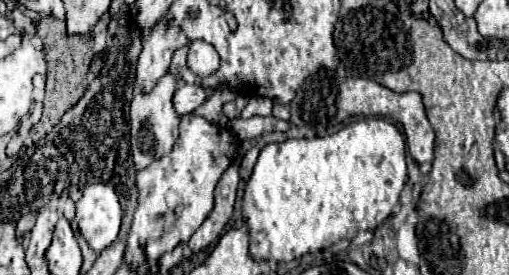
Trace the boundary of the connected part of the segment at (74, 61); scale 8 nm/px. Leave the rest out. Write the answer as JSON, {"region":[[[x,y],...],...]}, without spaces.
{"region":[[[42,17],[40,23],[38,23],[38,37],[44,41],[44,51],[46,51],[46,63],[48,63],[48,81],[46,81],[46,97],[44,97],[44,110],[38,127],[40,131],[49,133],[50,129],[60,121],[60,117],[72,109],[80,97],[84,95],[86,87],[88,87],[88,69],[90,69],[90,63],[94,59],[94,41],[92,41],[92,35],[86,33],[86,35],[74,35],[70,37],[66,33],[66,23],[56,19],[56,17]]]}

